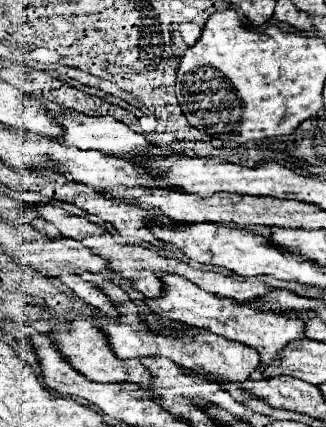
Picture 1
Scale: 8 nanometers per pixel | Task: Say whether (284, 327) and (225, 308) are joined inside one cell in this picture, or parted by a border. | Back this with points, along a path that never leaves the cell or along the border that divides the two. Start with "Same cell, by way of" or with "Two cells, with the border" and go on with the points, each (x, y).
Same cell, by way of (274, 328)

